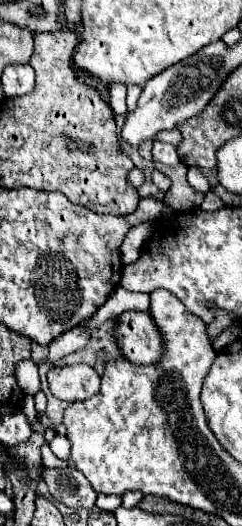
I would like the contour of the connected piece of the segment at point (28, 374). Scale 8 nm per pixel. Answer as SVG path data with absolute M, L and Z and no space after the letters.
M22 360L16 366L16 378L20 388L26 394L36 394L40 390L40 374L38 374L38 364L32 360Z

